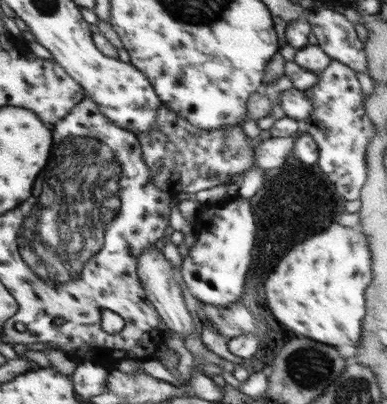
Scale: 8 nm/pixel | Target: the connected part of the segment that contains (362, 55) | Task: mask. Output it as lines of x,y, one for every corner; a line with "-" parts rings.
313,8
309,20
319,44
332,58
347,64
356,72
369,70
364,43
358,39
358,30
344,14
330,8

